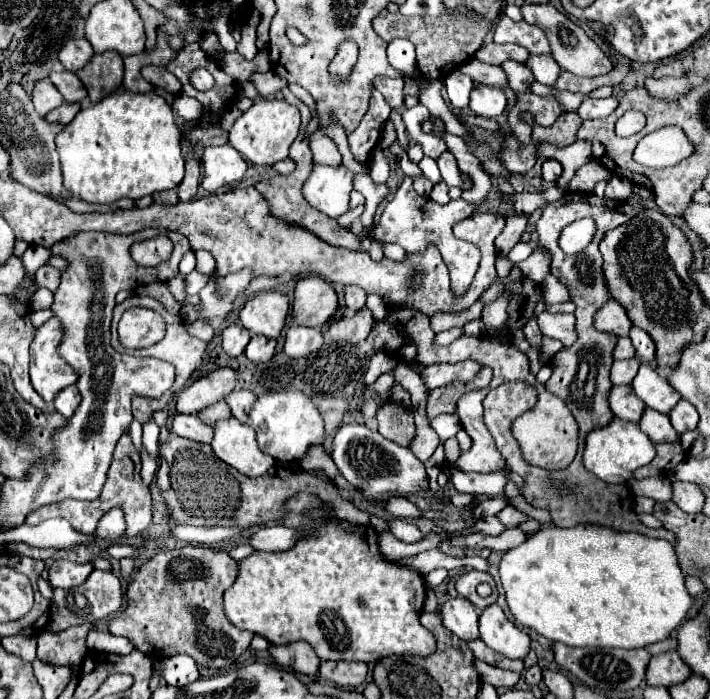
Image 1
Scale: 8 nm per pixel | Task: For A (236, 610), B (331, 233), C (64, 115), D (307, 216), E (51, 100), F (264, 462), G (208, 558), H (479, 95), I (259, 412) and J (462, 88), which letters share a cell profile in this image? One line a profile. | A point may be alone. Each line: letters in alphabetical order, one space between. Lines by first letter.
A
B D
C
E
F
G
H
I
J

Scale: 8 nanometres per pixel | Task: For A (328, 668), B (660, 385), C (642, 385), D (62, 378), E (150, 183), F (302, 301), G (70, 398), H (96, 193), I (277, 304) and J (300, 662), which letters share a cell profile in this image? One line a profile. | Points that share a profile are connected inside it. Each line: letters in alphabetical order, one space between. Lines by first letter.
A
B C
D
E H
F
G
I
J

